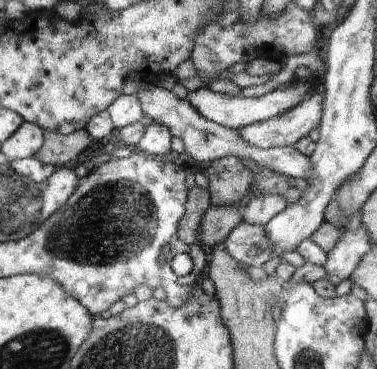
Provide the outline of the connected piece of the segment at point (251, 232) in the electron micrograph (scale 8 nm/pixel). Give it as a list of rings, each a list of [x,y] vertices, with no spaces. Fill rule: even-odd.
[[[244,220],[232,229],[224,244],[226,252],[245,268],[261,267],[272,258],[275,247],[263,226],[251,225]]]

